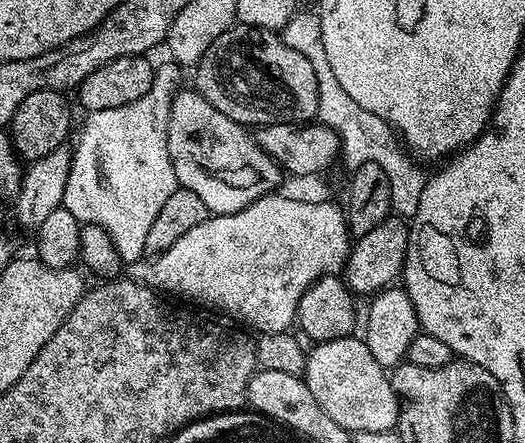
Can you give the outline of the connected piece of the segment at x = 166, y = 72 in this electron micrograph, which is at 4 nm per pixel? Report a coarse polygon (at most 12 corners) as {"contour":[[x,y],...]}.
{"contour":[[181,65],[89,113],[63,207],[139,261],[179,187],[169,154]]}

